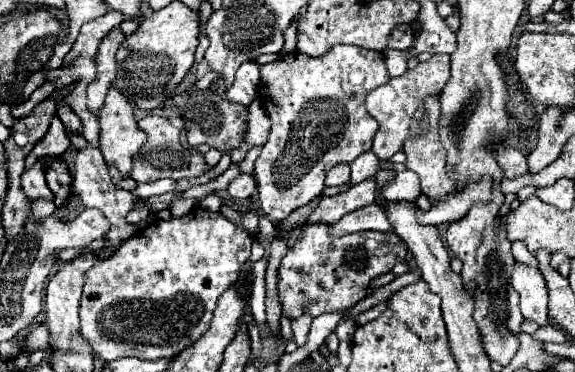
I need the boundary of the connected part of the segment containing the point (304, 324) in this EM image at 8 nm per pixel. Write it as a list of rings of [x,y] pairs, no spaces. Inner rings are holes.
[[[308,314],[292,320],[292,330],[294,330],[294,338],[299,346],[306,344],[308,340],[308,330],[310,330],[310,322],[312,318]]]

